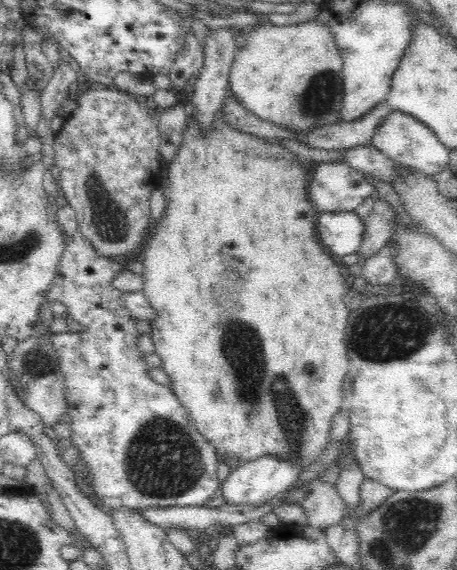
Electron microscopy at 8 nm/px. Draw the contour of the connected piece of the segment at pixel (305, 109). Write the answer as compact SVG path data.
M265 20L263 23L247 27L243 32L241 46L230 71L229 94L245 109L253 112L253 115L289 131L307 133L307 129L339 122L339 111L343 101L342 63L336 39L328 25L311 20L275 26Z

